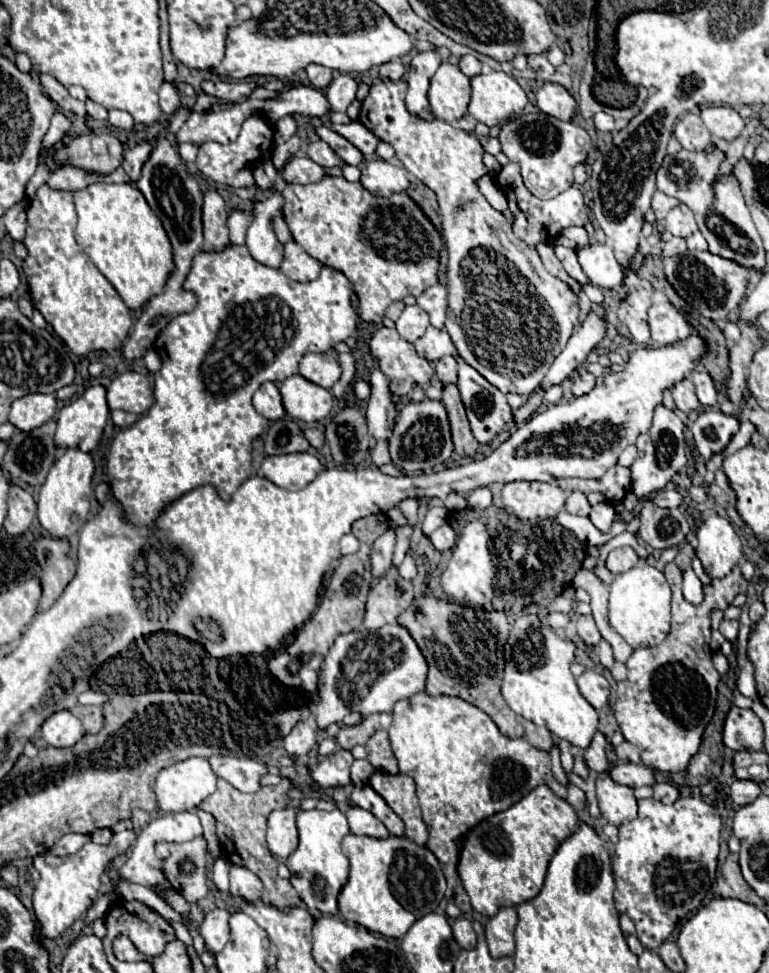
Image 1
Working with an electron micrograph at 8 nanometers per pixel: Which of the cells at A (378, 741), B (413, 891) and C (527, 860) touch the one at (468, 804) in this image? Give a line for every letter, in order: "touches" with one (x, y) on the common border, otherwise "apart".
A: touches (392, 750)
B: touches (440, 868)
C: touches (485, 818)

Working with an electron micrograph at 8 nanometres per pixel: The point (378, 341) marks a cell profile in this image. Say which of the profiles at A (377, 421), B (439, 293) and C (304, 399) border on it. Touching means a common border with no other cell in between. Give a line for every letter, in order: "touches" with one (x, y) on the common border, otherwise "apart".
A: touches (385, 374)
B: apart
C: apart

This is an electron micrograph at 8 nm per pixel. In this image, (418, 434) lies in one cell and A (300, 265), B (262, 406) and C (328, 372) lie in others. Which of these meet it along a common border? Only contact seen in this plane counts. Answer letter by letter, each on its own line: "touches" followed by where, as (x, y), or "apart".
A: apart
B: apart
C: apart

